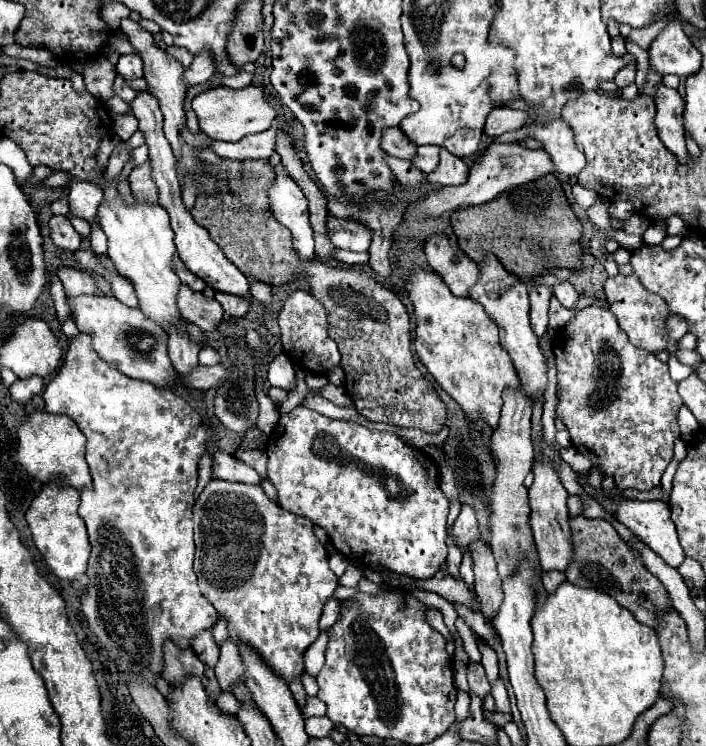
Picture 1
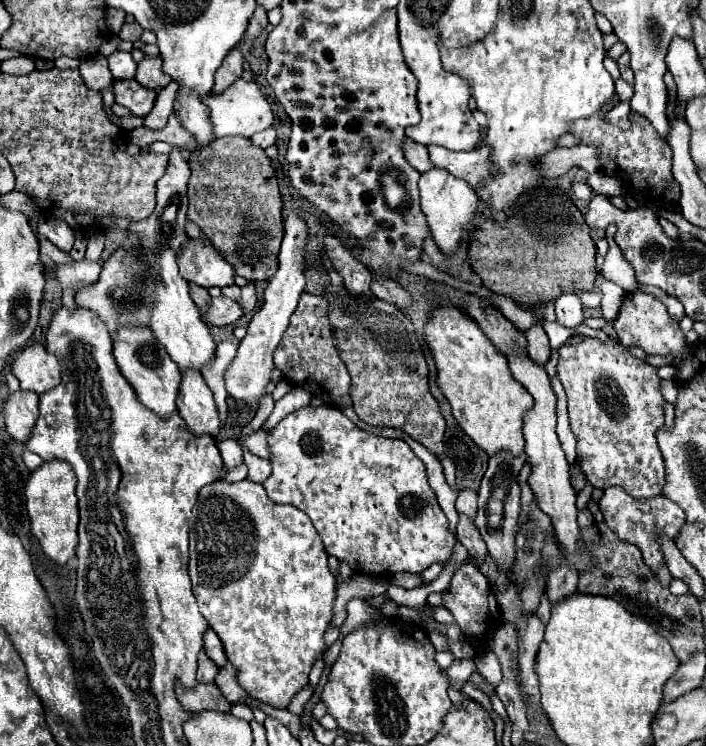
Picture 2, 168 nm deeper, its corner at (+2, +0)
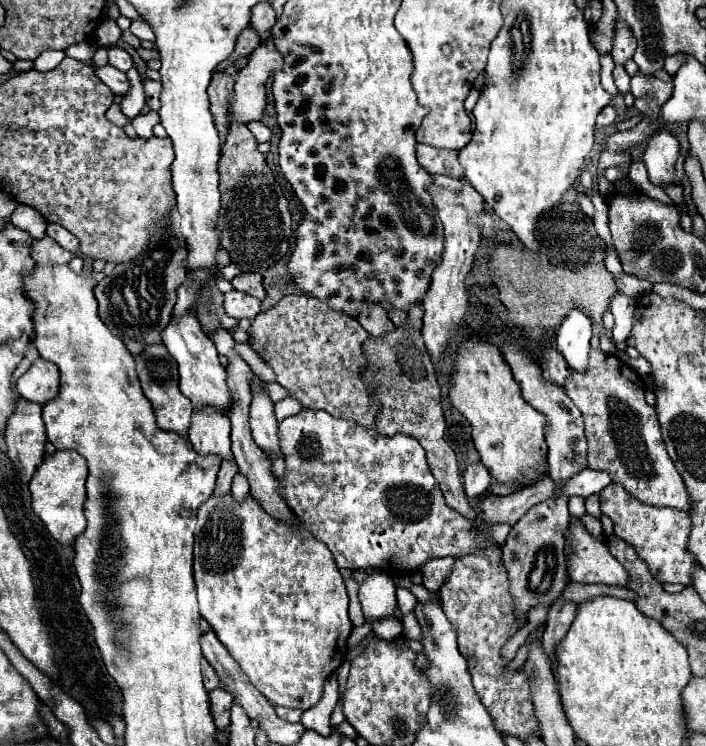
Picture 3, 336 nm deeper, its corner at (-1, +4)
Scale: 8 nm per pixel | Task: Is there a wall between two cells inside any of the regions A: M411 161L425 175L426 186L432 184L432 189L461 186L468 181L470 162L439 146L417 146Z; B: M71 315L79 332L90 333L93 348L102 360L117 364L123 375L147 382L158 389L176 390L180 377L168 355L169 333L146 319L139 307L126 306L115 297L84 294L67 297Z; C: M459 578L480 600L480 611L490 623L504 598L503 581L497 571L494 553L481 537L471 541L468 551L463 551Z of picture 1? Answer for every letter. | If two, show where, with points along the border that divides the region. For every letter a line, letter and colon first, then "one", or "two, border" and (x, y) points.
A: two, border (441, 149), (437, 166), (425, 175)
B: one
C: two, border (469, 550), (472, 560), (473, 588), (475, 592)

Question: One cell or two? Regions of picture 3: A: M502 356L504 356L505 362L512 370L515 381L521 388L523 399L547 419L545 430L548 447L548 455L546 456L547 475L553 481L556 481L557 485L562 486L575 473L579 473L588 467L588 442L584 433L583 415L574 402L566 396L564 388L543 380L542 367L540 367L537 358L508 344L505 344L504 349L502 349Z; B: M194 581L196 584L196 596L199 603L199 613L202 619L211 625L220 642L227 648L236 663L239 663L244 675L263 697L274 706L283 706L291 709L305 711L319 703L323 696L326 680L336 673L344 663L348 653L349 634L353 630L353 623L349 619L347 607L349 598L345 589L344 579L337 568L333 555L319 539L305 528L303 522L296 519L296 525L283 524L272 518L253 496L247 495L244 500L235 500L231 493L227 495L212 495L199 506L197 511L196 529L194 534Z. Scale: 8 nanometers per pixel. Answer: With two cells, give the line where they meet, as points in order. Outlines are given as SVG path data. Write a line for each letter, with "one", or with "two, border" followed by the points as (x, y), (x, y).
A: one
B: one

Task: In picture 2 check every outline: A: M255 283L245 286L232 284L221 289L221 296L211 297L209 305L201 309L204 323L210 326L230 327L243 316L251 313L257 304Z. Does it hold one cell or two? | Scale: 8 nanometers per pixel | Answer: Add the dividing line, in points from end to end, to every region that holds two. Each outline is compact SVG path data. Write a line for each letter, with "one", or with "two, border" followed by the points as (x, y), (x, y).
A: two, border (221, 295), (232, 299), (244, 313)

